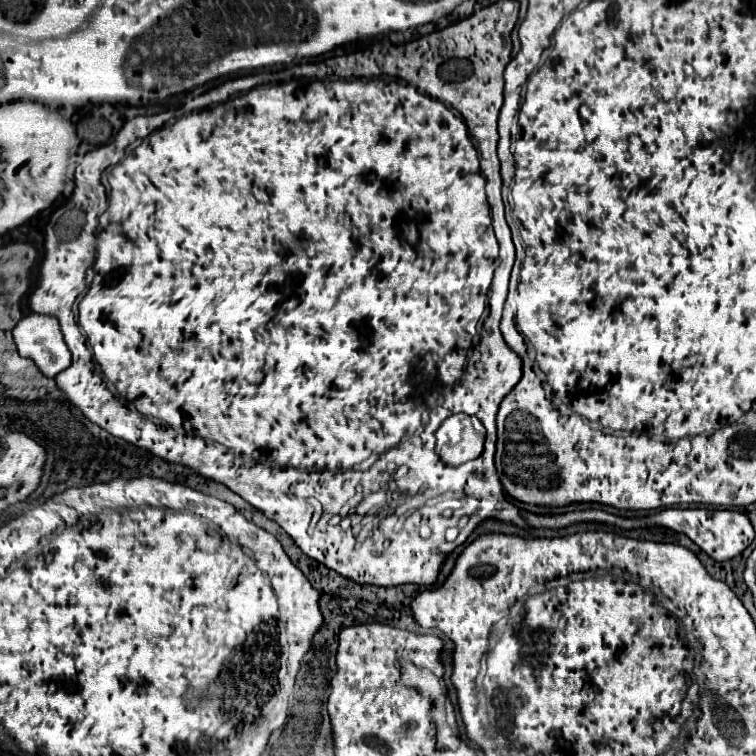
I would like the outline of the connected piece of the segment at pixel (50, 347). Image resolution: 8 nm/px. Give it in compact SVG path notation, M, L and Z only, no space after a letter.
M28 314L16 324L12 334L20 356L30 358L44 376L54 378L58 372L68 368L70 352L56 318Z

